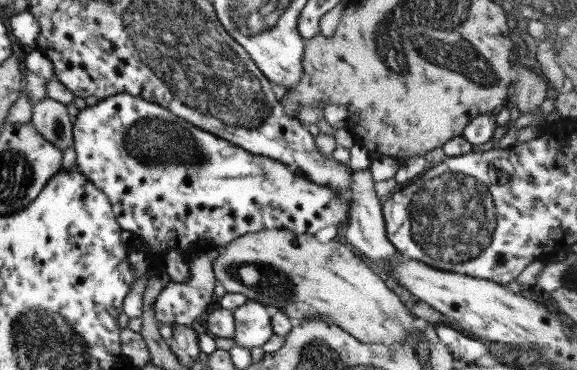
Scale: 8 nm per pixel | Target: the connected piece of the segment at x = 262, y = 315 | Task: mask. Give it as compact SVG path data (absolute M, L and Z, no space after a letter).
M253 299L233 310L235 332L233 339L237 345L243 347L262 347L274 330L270 321L267 306Z

